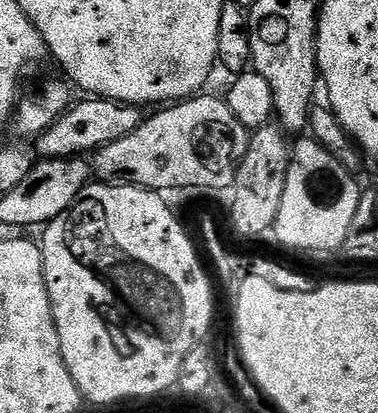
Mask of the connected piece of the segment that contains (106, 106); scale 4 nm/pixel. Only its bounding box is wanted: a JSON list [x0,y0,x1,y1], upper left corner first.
[34,97,142,159]

